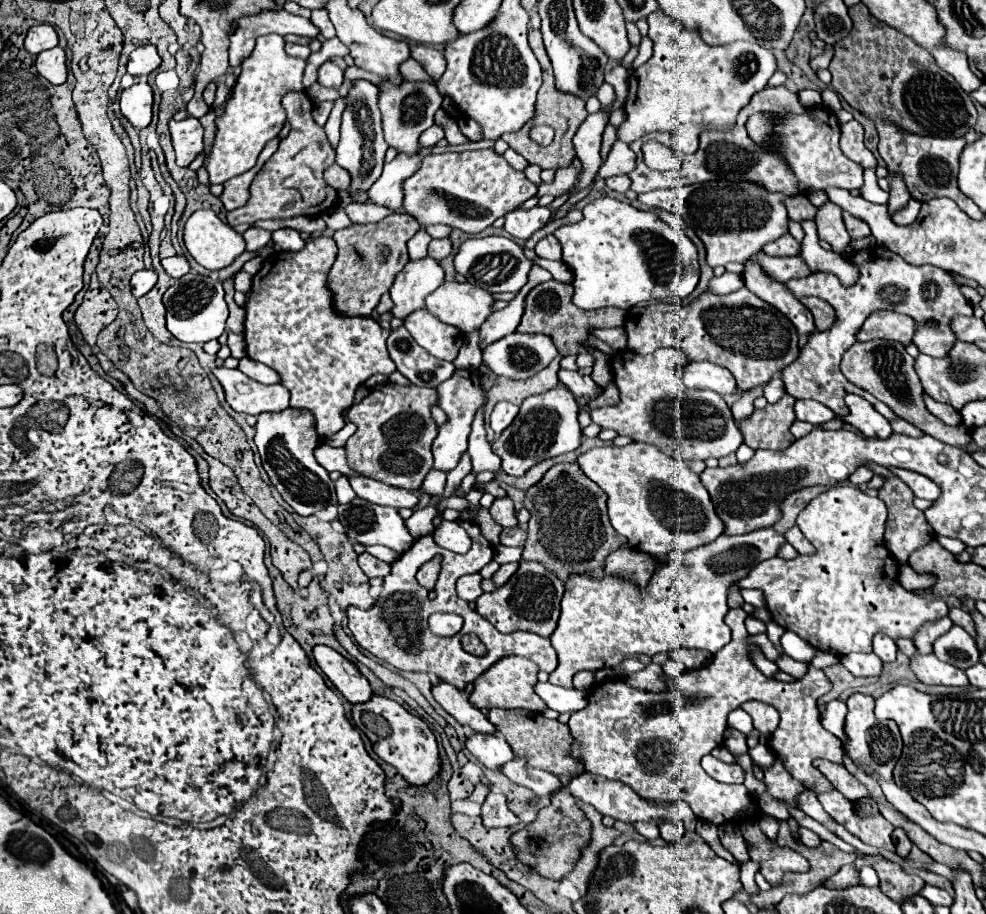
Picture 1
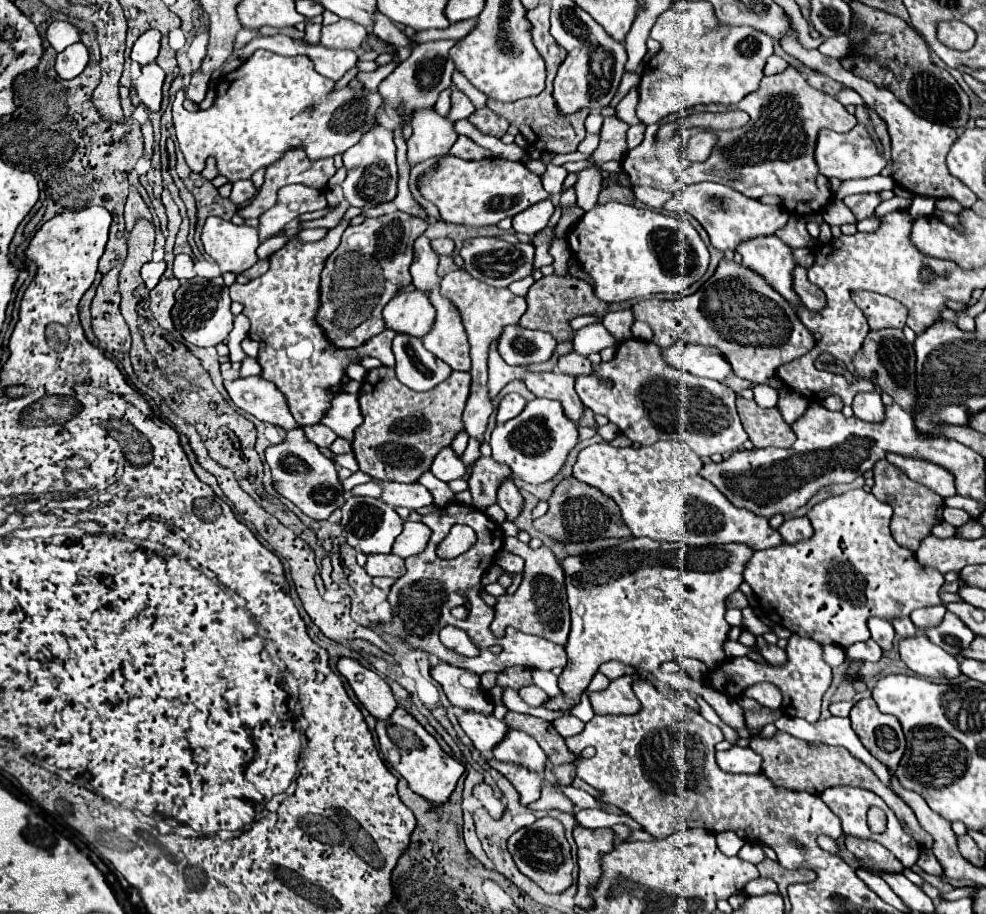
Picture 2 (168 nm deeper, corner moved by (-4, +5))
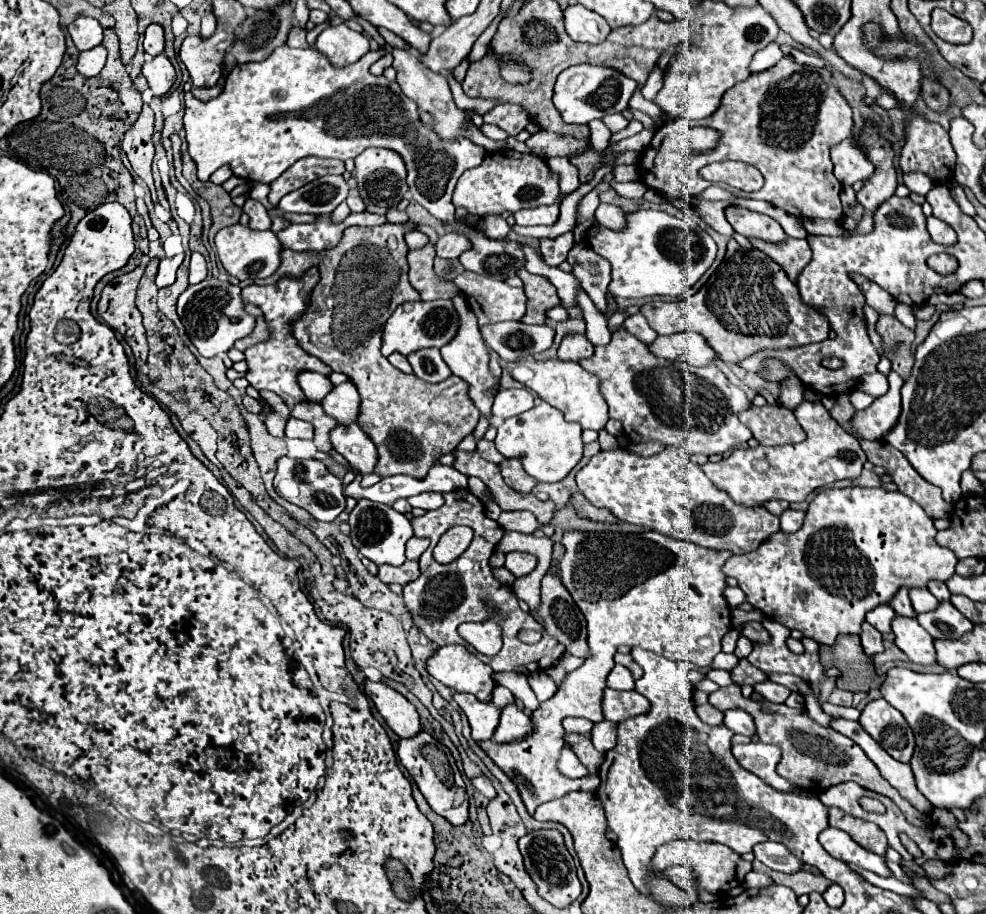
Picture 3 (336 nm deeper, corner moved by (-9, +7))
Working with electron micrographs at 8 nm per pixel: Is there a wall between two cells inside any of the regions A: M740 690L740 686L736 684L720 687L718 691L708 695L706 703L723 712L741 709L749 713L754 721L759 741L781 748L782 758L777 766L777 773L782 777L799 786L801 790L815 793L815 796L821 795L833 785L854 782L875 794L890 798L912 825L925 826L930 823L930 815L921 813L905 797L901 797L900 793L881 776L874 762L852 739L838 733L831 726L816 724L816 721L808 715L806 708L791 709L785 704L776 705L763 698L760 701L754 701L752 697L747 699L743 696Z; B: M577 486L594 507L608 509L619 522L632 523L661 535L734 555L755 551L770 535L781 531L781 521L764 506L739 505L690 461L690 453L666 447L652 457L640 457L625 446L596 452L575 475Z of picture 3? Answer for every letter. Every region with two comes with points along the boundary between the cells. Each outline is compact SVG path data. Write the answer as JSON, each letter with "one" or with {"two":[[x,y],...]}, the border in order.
{"A":"one","B":"one"}

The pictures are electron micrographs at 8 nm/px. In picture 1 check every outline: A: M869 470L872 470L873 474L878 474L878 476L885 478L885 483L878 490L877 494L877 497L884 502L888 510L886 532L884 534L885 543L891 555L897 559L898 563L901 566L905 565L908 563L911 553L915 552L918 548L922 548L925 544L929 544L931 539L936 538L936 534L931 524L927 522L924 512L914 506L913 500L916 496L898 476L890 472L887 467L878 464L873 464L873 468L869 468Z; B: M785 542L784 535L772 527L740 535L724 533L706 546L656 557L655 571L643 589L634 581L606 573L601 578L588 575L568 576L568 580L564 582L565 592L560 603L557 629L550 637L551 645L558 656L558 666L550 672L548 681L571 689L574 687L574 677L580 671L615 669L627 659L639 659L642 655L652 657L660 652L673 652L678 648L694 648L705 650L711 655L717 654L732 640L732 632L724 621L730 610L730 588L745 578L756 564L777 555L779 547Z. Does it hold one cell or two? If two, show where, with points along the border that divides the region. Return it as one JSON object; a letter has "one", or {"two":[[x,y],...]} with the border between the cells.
{"A":"one","B":"one"}

